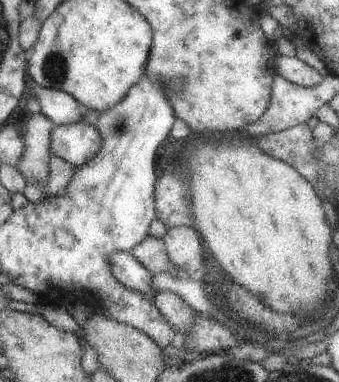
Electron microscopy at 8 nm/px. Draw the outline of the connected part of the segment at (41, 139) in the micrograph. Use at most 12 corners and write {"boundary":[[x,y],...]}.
{"boundary":[[30,115],[16,168],[28,183],[48,181],[49,137],[54,126]]}

